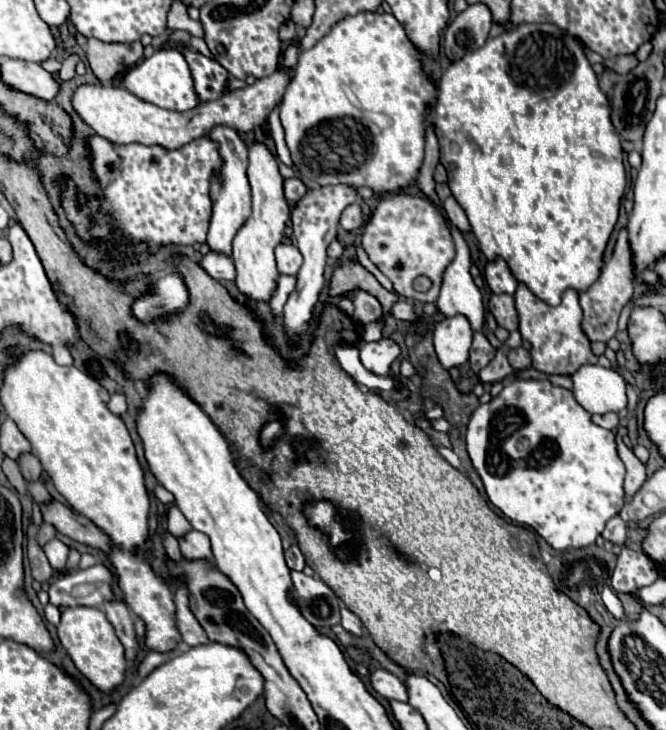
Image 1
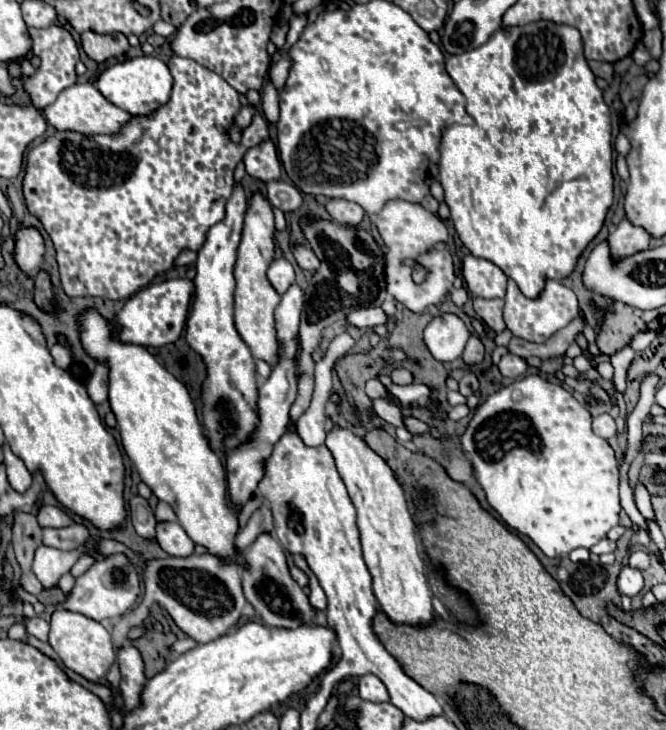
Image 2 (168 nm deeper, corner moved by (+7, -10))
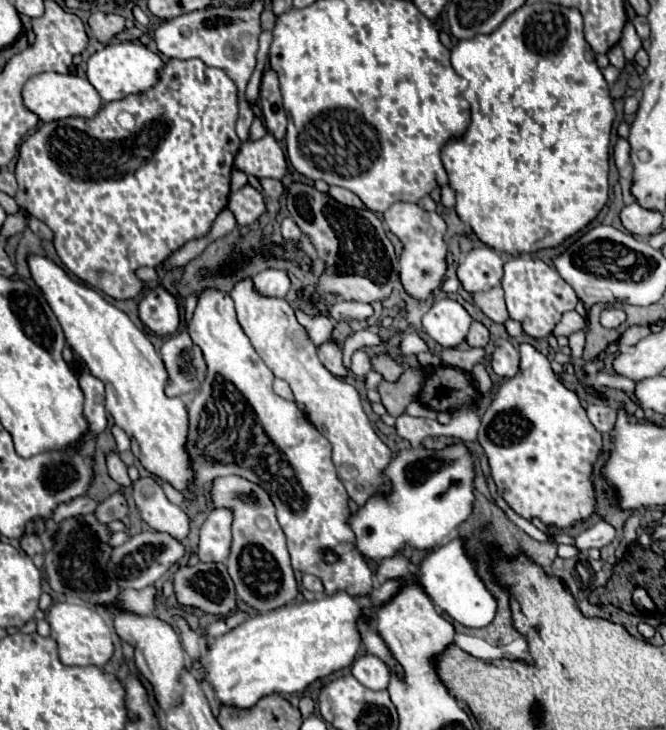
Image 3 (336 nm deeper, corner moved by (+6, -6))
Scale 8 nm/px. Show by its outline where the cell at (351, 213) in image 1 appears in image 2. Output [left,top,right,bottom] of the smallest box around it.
[326,199,364,225]

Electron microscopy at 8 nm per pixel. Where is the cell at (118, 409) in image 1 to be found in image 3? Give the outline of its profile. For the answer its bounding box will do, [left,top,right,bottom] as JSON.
[111,425,129,451]

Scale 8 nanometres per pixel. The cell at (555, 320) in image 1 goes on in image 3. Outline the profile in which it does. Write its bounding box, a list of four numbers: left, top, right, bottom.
[503,255,577,339]

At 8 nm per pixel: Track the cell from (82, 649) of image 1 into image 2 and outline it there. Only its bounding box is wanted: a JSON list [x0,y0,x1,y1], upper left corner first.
[50,609,116,681]

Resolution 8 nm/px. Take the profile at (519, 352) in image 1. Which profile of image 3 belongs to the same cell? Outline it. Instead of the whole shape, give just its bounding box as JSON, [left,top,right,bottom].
[493,338,520,377]

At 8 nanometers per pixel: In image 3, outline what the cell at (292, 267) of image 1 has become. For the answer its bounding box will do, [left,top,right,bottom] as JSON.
[253,269,291,297]

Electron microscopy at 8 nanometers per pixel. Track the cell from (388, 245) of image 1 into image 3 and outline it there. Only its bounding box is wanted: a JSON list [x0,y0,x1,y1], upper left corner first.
[383,201,447,301]

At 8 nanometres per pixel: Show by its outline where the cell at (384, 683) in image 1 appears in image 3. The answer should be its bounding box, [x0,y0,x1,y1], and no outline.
[351,655,389,691]

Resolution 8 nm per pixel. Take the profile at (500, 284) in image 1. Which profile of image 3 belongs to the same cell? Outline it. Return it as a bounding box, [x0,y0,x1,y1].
[457,247,505,291]

